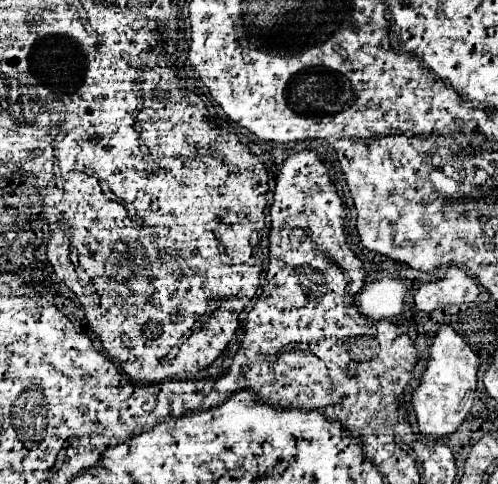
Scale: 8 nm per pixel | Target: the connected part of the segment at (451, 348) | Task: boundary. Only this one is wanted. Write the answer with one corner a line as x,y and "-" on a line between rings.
443,324
433,338
427,356
427,366
421,372
419,386
411,394
421,434
439,438
459,428
459,424
465,420
473,404
473,394
477,386
477,368
479,368
477,354
463,342
463,338
449,324

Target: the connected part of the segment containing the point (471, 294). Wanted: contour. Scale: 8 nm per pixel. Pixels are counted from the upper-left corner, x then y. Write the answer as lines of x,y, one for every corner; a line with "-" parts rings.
447,268
445,276
435,282
421,284
415,294
415,304
423,312
433,312
447,304
475,302
479,296
475,280
461,268

